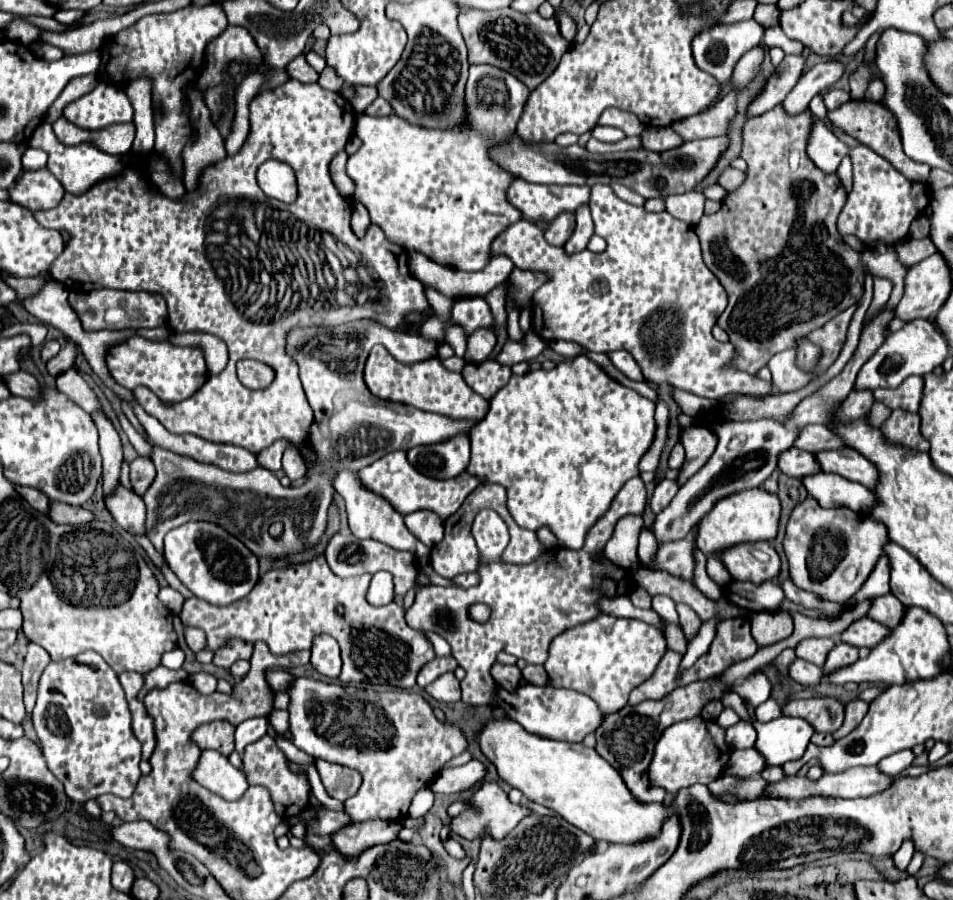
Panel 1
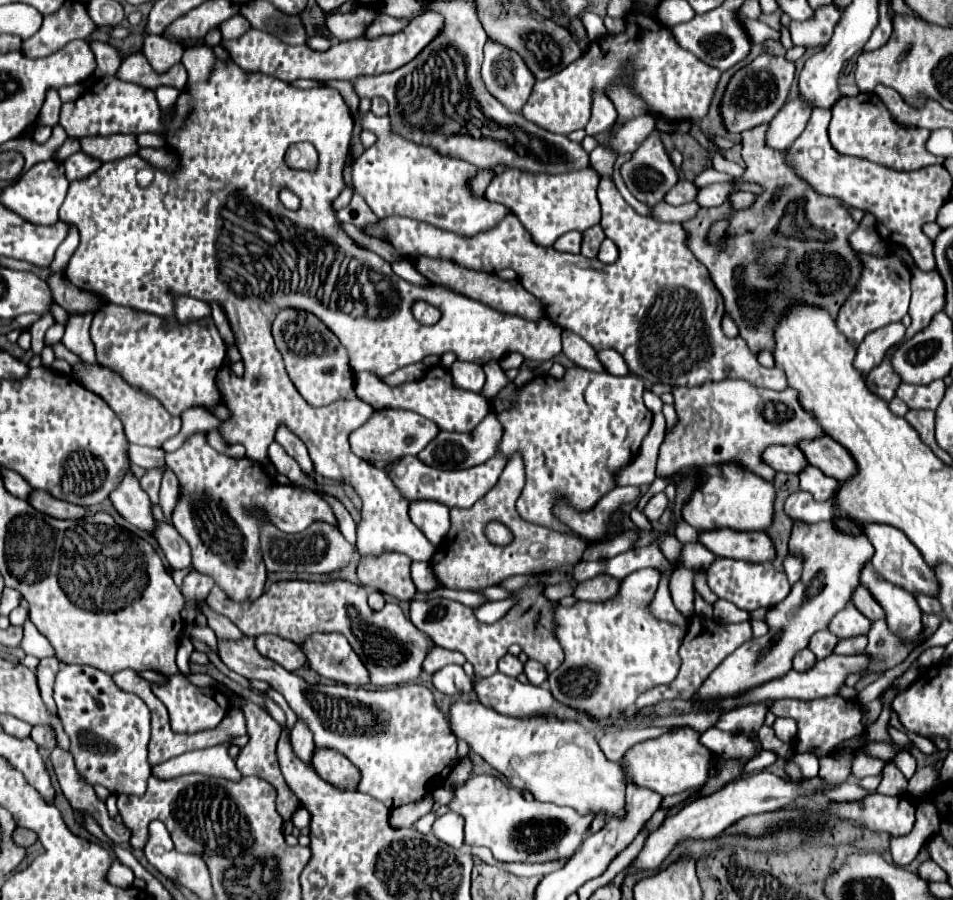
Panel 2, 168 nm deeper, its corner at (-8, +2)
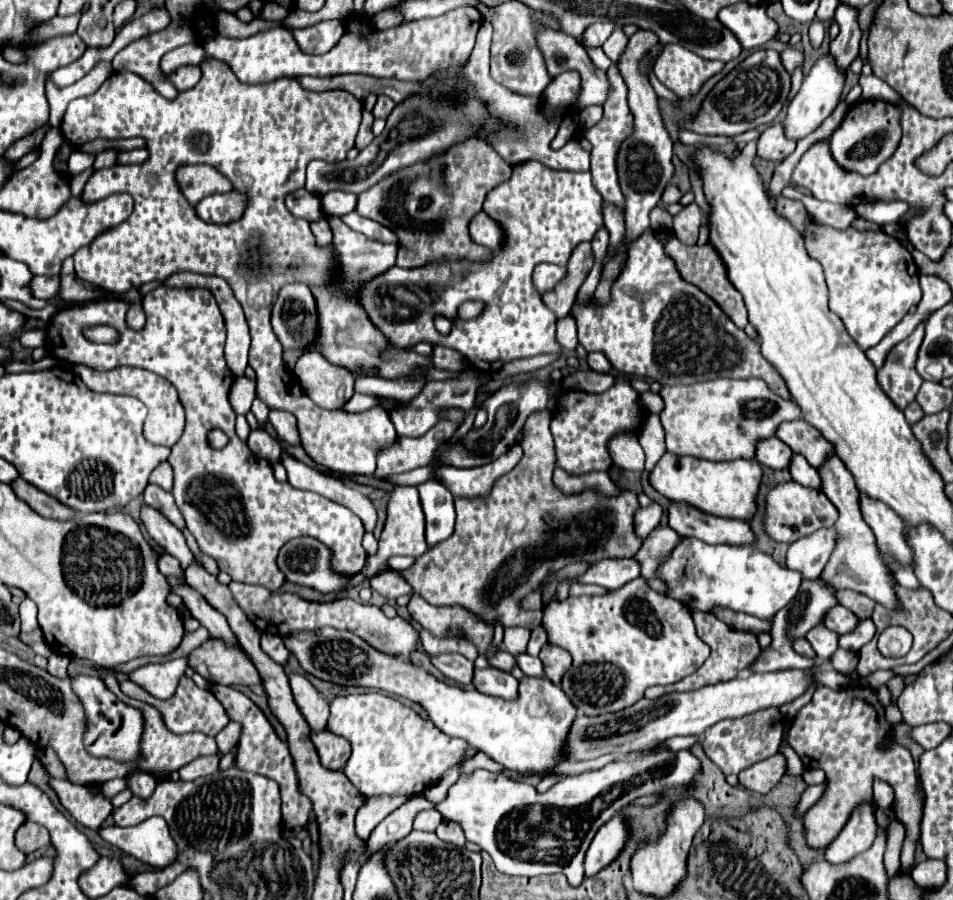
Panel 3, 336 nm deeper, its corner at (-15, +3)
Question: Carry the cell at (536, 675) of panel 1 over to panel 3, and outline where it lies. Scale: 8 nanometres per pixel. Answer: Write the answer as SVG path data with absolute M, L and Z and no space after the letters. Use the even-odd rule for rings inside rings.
M520 654L516 656L516 664L520 666L520 670L526 674L526 676L544 676L544 668L542 668L542 662L540 658L536 656L530 656L530 654Z

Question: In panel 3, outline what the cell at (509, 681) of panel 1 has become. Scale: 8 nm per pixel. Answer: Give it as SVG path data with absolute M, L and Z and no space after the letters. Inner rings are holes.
M500 648L500 650L494 652L494 656L488 658L488 664L490 664L492 668L498 668L498 670L506 670L506 672L510 672L510 670L516 666L516 658L514 658L508 650Z

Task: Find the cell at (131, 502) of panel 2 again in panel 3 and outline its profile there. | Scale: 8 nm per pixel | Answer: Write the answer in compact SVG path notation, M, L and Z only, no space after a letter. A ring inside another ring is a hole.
M142 506L142 522L144 522L150 538L156 540L158 546L162 546L170 556L178 558L182 570L186 570L194 562L194 556L192 556L190 548L186 546L182 532L176 530L164 516L160 516L158 510Z

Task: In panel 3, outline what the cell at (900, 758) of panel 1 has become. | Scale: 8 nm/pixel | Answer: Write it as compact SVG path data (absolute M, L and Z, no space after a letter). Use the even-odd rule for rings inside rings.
M874 802L860 804L860 808L856 808L856 812L850 816L844 830L838 834L838 838L826 848L824 858L828 862L842 864L870 848L876 836L874 810L876 810Z

